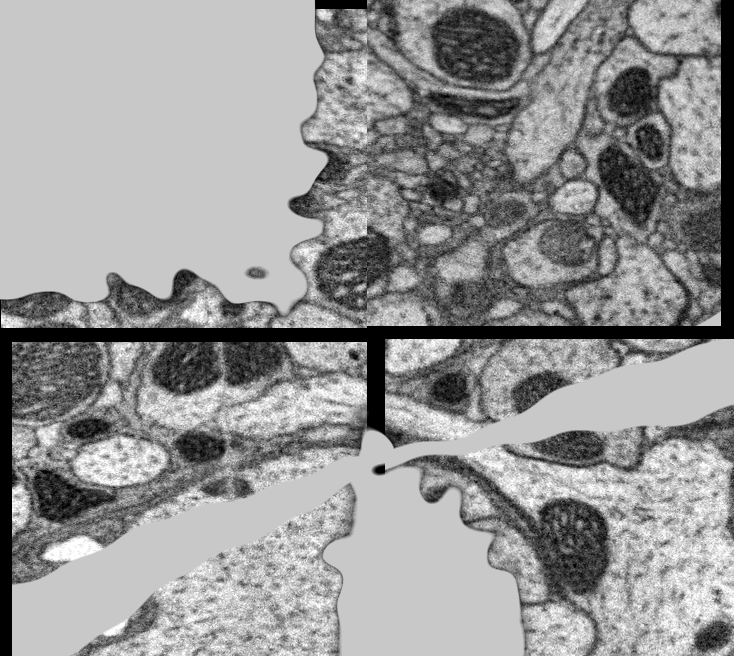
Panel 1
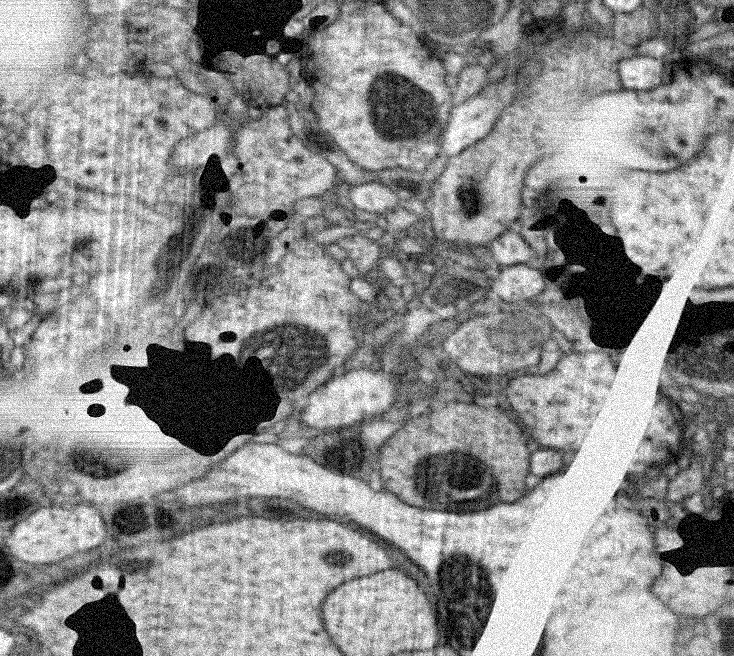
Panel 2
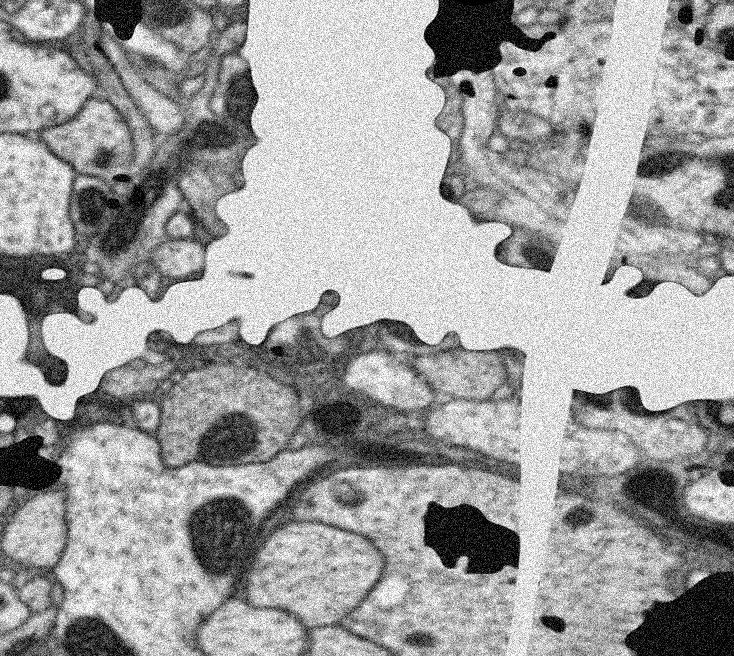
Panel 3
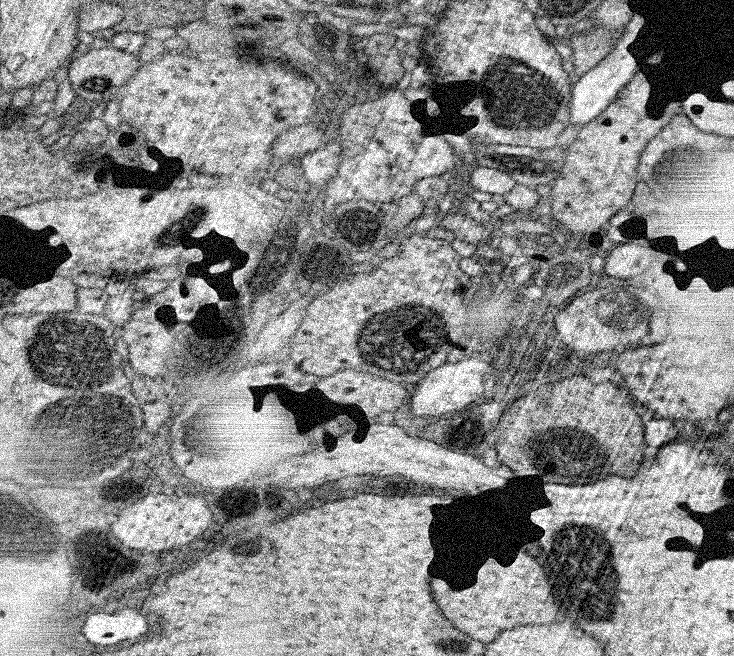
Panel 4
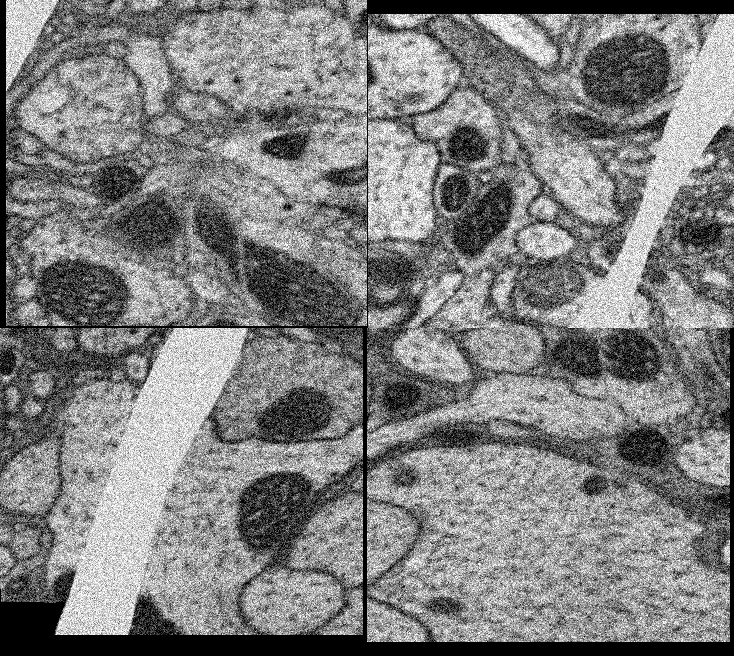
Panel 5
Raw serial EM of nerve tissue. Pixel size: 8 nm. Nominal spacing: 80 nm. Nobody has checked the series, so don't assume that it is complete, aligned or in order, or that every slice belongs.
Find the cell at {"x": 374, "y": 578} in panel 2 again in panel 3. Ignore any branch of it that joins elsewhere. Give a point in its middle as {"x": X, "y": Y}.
{"x": 306, "y": 569}

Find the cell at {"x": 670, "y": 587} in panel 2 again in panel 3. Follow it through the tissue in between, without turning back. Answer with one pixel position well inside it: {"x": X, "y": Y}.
{"x": 31, "y": 535}

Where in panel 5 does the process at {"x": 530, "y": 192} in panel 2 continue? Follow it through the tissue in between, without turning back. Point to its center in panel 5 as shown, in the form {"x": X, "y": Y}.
{"x": 465, "y": 131}

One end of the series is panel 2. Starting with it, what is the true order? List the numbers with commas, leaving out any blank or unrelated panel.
2, 4, 1, 5, 3

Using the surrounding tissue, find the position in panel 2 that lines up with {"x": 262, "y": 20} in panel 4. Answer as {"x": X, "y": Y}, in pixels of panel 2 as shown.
{"x": 154, "y": 37}

